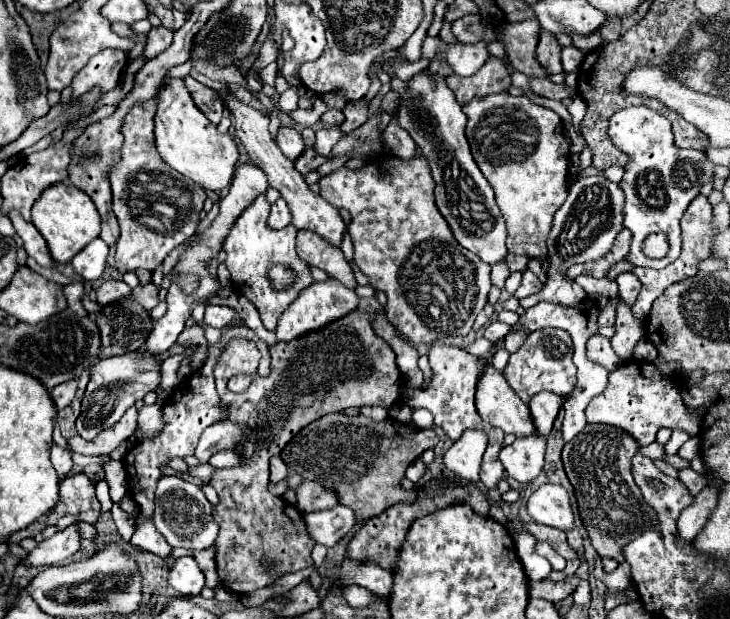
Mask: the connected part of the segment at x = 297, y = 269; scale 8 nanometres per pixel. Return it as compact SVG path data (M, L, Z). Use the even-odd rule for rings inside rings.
M260 193L248 207L246 211L242 211L242 215L238 215L238 219L234 221L234 227L230 227L230 233L226 235L224 241L224 251L226 251L226 265L230 271L230 279L232 279L232 289L240 295L246 295L250 301L254 301L254 305L260 311L262 323L266 325L266 329L274 331L276 321L280 317L280 313L296 299L296 295L306 289L312 281L310 273L308 273L308 263L304 263L298 253L296 253L296 229L294 225L288 225L280 231L266 227L266 219L270 215L270 203L266 199L266 193ZM274 265L282 265L288 267L294 273L294 281L284 287L284 289L274 289L272 281L268 279L268 271Z

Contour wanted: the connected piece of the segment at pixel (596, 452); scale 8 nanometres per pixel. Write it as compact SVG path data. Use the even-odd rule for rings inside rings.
M586 425L586 429L578 437L574 437L574 441L566 443L564 451L562 451L564 471L574 487L580 519L588 531L592 547L596 549L596 553L600 557L610 557L610 559L616 559L618 563L624 561L622 549L634 537L638 537L644 531L658 525L658 515L654 513L654 509L650 509L650 505L646 505L646 501L630 473L630 459L636 455L636 451L638 451L638 443L630 435L626 435L626 431L614 429L610 425Z

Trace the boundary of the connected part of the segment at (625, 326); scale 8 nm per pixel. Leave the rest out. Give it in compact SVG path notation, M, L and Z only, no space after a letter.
M618 297L618 305L616 305L616 333L610 339L612 341L612 349L616 351L616 355L626 361L632 357L634 347L638 343L638 339L644 335L644 325L640 321L634 319L630 305L626 305L624 299Z

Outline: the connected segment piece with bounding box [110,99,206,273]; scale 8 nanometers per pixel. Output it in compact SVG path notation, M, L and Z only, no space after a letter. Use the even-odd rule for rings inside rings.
M150 99L146 103L134 105L134 109L126 115L124 127L122 127L122 133L124 133L122 157L110 171L110 185L112 185L112 197L114 197L112 211L120 223L120 239L116 243L116 255L114 255L116 269L120 273L128 273L136 269L154 271L174 247L178 247L180 243L184 243L188 237L194 235L196 225L200 221L198 215L206 199L206 193L200 185L196 185L188 177L182 177L178 171L170 169L170 165L166 165L162 157L158 155L154 145L154 121L152 121L154 113L156 113L156 101Z

